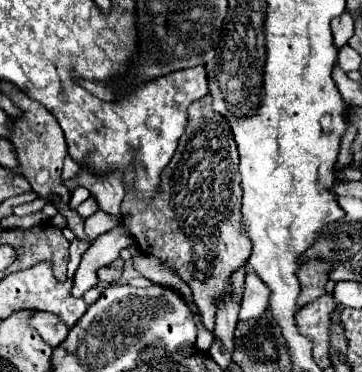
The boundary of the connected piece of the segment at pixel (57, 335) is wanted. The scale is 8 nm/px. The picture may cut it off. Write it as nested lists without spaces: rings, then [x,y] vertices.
[[[36,312],[32,322],[34,322],[36,330],[42,334],[44,342],[54,348],[68,336],[68,326],[52,313]]]

